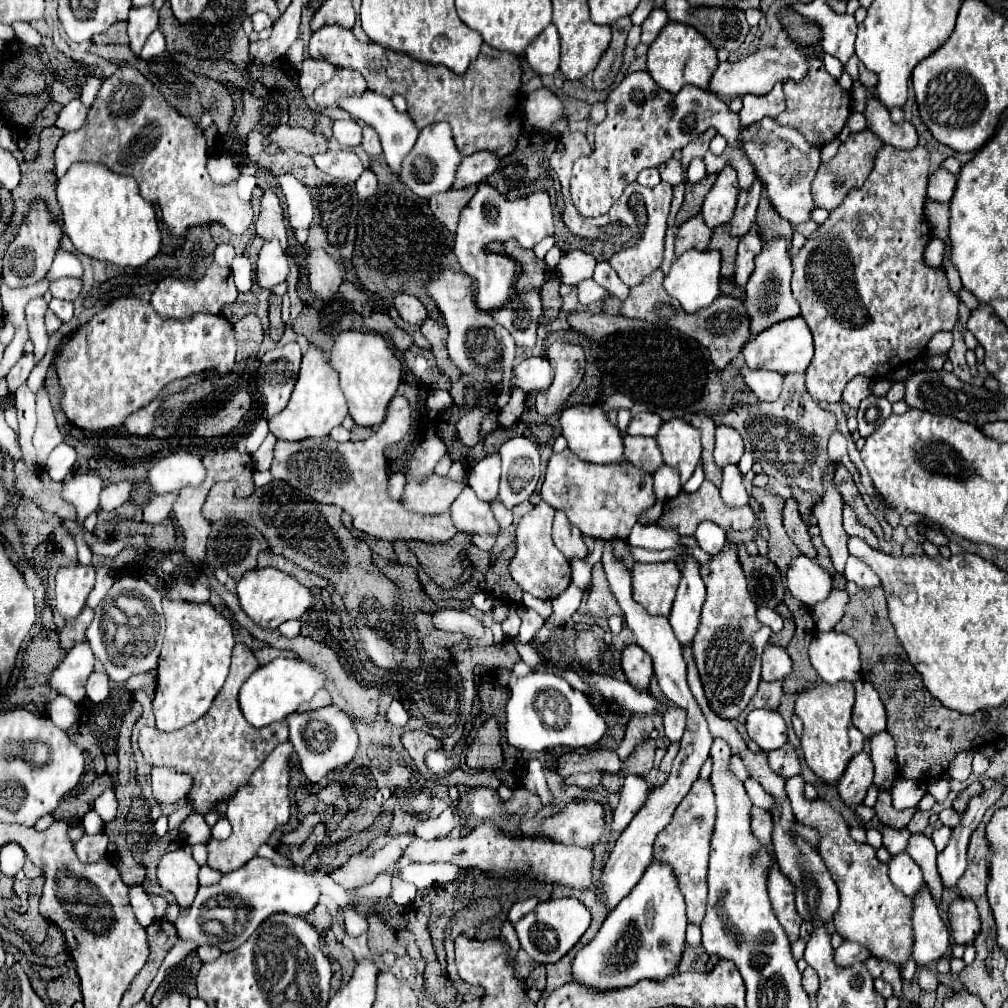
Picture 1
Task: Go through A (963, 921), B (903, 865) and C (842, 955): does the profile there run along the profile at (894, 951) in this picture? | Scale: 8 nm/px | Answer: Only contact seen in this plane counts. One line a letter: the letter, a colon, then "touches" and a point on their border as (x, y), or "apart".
A: apart
B: touches (894, 884)
C: touches (859, 945)

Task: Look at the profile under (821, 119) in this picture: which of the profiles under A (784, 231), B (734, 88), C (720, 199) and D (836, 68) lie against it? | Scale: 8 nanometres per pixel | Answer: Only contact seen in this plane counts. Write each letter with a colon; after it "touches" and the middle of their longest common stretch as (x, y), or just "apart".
A: apart
B: touches (807, 68)
C: apart
D: touches (826, 69)

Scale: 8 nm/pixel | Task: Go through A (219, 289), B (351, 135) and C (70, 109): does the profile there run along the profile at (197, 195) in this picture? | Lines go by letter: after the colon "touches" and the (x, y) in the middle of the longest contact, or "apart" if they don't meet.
A: apart
B: apart
C: touches (81, 126)

